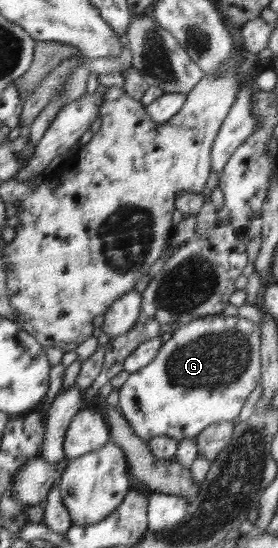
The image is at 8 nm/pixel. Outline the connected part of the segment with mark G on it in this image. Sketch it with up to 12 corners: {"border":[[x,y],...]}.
{"border":[[209,314],[130,373],[119,407],[149,442],[235,421],[262,331]]}

